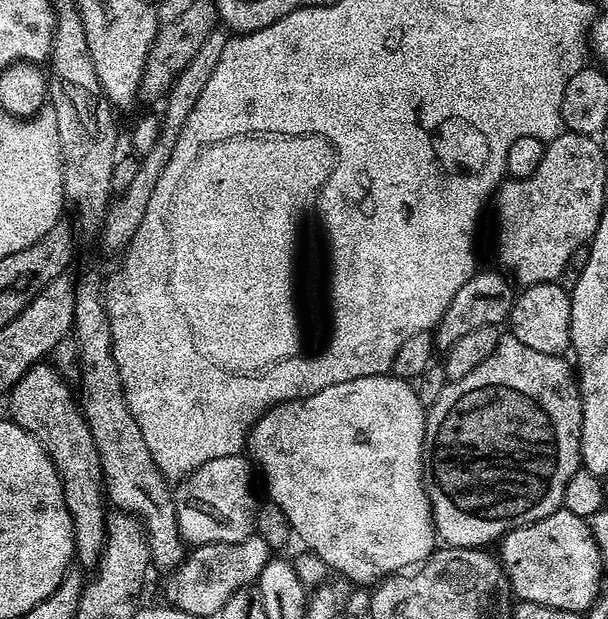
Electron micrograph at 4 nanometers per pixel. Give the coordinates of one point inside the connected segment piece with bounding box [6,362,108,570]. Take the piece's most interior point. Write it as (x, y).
(41, 403)

